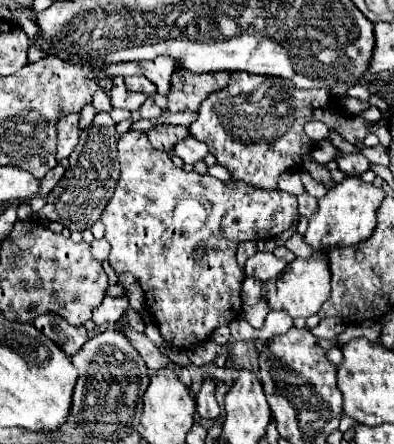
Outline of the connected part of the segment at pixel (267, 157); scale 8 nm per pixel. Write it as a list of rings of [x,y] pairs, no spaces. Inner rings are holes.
[[[233,72],[231,78],[229,78],[229,84],[223,90],[213,92],[201,104],[201,108],[197,112],[197,120],[189,126],[189,132],[199,142],[205,142],[209,146],[209,152],[217,158],[217,162],[221,166],[225,166],[233,174],[233,180],[243,180],[247,184],[269,190],[269,188],[275,188],[277,176],[281,172],[285,172],[289,168],[299,170],[301,158],[311,152],[313,140],[309,140],[305,136],[303,124],[307,120],[313,120],[313,118],[327,120],[329,128],[335,128],[351,144],[361,142],[365,138],[365,134],[369,132],[365,120],[351,116],[351,114],[345,116],[331,102],[331,94],[329,94],[327,88],[323,88],[323,90],[297,90],[297,88],[291,88],[291,84],[287,80],[271,78],[271,76],[249,76],[249,72]]]

